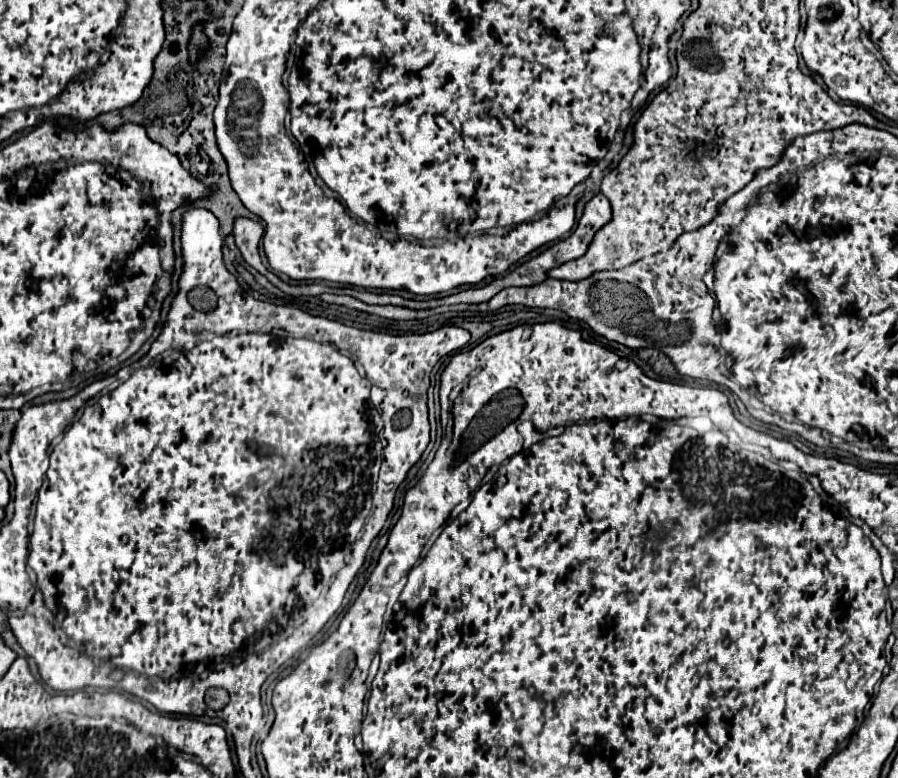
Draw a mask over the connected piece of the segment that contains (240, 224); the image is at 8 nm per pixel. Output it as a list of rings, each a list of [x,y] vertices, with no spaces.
[[[238,217],[234,219],[234,229],[232,229],[232,235],[234,235],[234,241],[236,241],[236,247],[240,249],[244,261],[254,267],[258,273],[262,273],[272,285],[276,285],[278,289],[282,289],[284,293],[288,295],[320,295],[322,293],[322,285],[310,285],[310,291],[304,291],[302,287],[304,285],[288,285],[284,283],[280,277],[276,277],[274,273],[270,273],[260,257],[258,257],[258,243],[260,243],[260,237],[262,237],[264,229],[260,227],[258,221],[252,221],[252,219],[246,219],[246,217]]]

